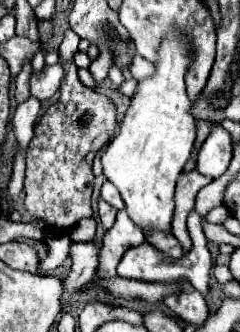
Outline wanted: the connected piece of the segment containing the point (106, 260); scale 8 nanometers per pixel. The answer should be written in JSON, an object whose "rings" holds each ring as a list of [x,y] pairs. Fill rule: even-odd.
{"rings":[[[118,211],[116,223],[106,231],[104,245],[100,251],[100,265],[96,275],[98,277],[116,277],[116,265],[120,263],[122,255],[142,243],[142,229],[132,223],[126,211]]]}

